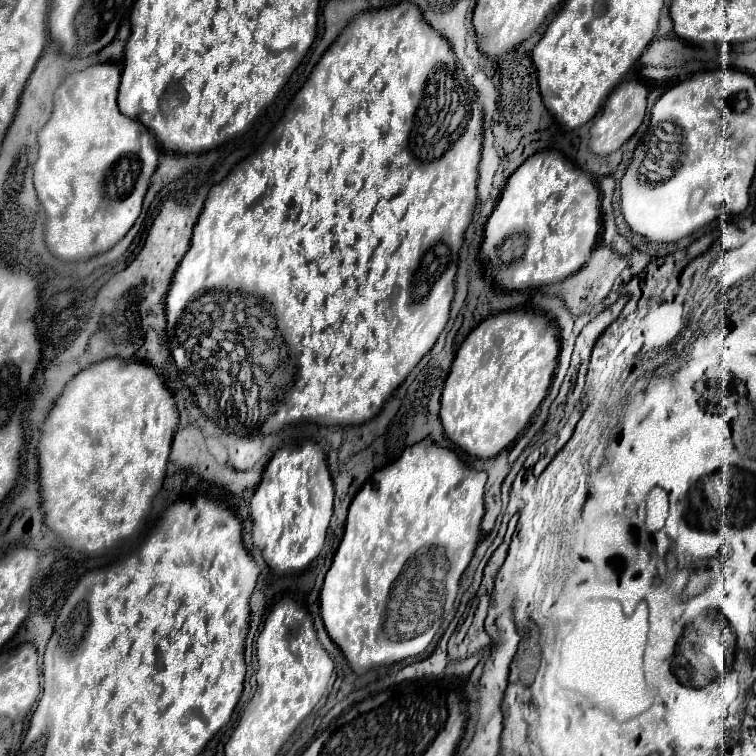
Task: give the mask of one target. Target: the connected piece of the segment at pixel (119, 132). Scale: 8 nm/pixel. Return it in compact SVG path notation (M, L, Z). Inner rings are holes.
M98 63L68 75L54 93L54 109L48 123L38 133L40 151L34 163L34 187L46 211L46 247L54 257L64 261L86 261L106 253L130 231L140 215L146 189L160 159L156 137L144 125L118 111L118 85L120 67L116 63Z

